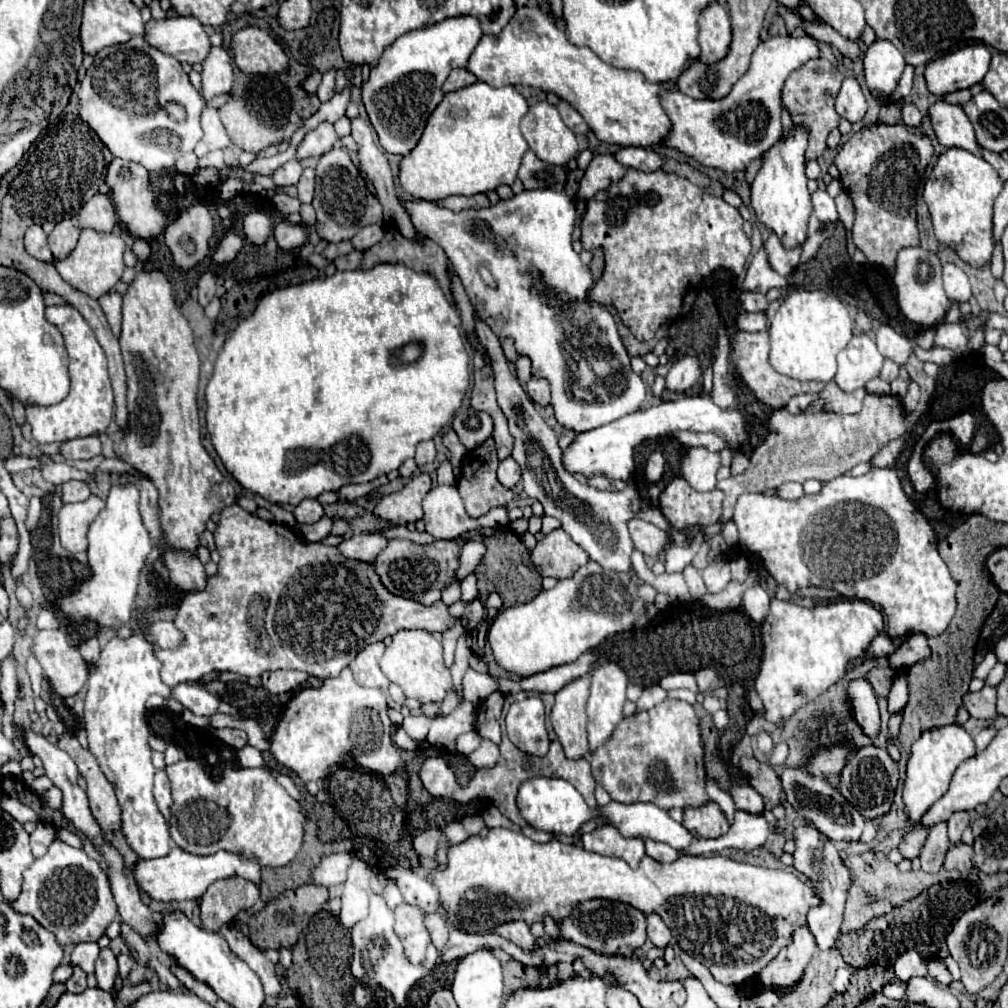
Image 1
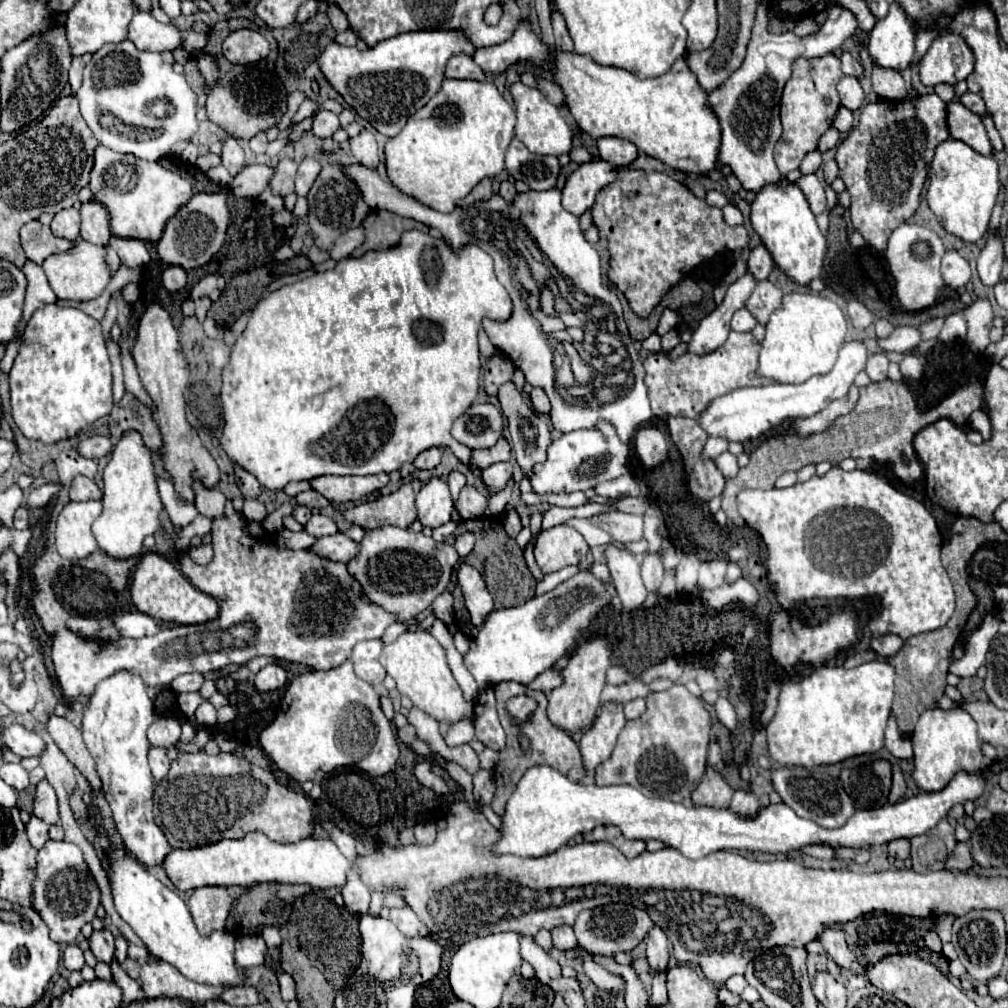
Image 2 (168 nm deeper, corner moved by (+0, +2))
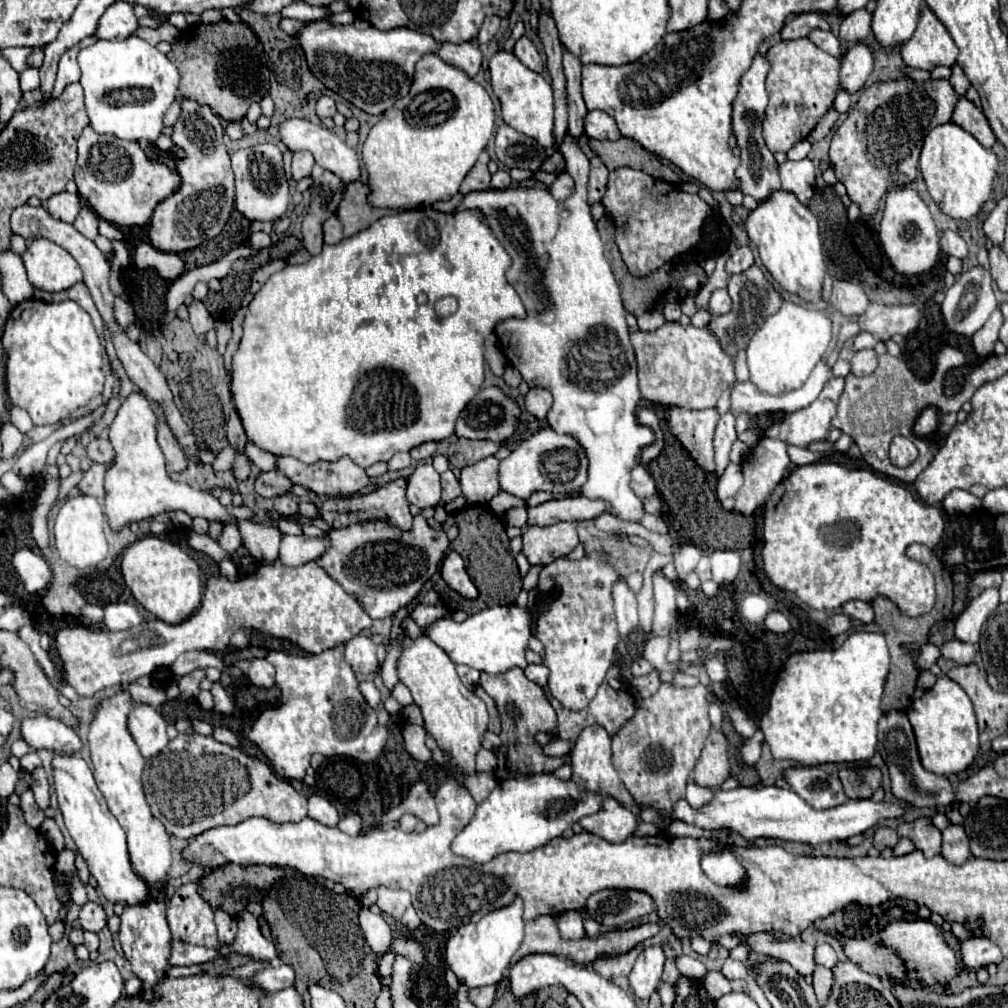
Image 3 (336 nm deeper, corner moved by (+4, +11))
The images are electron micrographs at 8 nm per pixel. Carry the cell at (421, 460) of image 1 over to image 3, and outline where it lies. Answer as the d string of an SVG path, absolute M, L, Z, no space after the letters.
M432 441L430 443L422 443L422 445L418 445L418 447L414 447L410 451L414 461L428 461L428 459L434 457L434 453L436 453L436 443L432 443Z

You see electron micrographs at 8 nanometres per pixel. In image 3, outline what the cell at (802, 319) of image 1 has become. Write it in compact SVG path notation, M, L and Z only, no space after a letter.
M784 301L774 315L766 317L764 325L754 333L746 347L750 381L756 383L760 391L772 395L778 395L778 391L790 391L794 387L800 387L808 379L814 365L824 357L830 339L832 319L828 309L814 311L806 305Z

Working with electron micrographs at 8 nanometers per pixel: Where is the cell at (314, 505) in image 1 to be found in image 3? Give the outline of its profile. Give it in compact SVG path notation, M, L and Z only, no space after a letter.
M286 493L286 495L280 495L274 499L274 509L284 515L284 517L290 517L290 515L296 515L298 513L298 501L294 495Z

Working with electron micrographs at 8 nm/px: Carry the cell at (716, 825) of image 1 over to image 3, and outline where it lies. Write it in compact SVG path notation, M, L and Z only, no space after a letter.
M712 729L694 769L696 785L718 789L730 777L730 763L728 763L726 749L728 749L728 743L722 731Z

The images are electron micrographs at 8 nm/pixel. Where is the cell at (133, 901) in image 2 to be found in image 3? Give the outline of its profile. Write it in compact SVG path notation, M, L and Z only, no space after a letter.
M58 755L52 761L52 765L54 765L54 789L58 795L58 805L64 815L66 829L72 835L74 843L78 845L84 861L88 863L92 877L96 877L104 897L110 903L122 903L122 905L146 905L154 901L152 893L154 887L134 871L126 847L126 833L116 821L116 817L110 813L86 761L78 755Z

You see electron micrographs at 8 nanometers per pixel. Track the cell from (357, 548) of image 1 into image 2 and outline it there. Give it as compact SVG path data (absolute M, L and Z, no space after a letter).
M336 532L332 536L322 536L314 542L314 548L310 548L316 556L326 556L334 562L348 562L358 554L358 542L348 540L342 532Z

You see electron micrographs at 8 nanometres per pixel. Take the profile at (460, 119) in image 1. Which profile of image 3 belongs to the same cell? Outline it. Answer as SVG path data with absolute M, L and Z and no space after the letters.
M426 55L416 67L416 79L408 97L394 103L386 115L370 129L364 143L362 159L368 171L368 185L372 189L370 203L374 207L428 207L434 201L452 199L468 171L474 167L478 155L488 147L494 133L494 101L490 93L470 79L462 69L444 63L438 55Z

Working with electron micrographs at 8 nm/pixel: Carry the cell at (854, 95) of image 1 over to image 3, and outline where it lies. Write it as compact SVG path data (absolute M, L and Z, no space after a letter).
M854 43L842 59L842 69L840 69L842 89L846 93L856 93L858 89L862 89L872 71L872 65L874 65L874 59L868 45Z

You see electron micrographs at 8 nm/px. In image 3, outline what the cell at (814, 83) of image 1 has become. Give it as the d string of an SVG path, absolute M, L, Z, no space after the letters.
M810 39L780 41L768 49L766 57L770 59L772 69L766 79L770 103L762 123L764 139L772 153L786 153L790 147L804 141L832 107L838 91L840 61L818 49Z

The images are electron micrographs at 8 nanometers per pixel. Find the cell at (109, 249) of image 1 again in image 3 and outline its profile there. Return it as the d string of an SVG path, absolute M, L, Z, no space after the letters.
M36 239L22 255L28 271L28 281L44 291L66 291L82 281L82 271L76 259L48 239Z

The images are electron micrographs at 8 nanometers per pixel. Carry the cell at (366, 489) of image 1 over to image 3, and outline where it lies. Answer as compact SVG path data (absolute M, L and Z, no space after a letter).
M278 457L278 473L290 477L296 485L328 497L360 493L370 481L366 469L352 463L348 457L334 463L322 461L314 465L306 465L294 457Z

